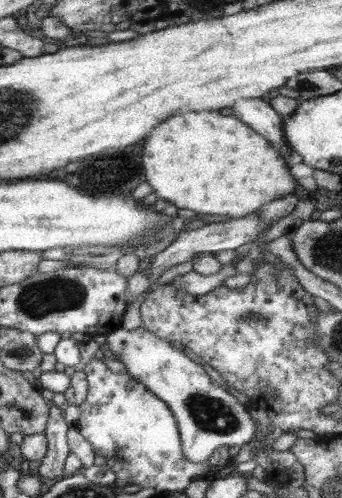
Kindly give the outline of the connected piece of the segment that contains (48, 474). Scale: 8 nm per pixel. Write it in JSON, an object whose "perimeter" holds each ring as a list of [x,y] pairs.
{"perimeter":[[[44,386],[39,387],[40,394],[49,404],[49,419],[44,432],[48,447],[44,459],[41,460],[40,468],[38,468],[38,475],[46,480],[56,480],[58,476],[62,475],[65,461],[71,454],[67,441],[69,426],[64,421],[64,415],[58,405],[52,401],[55,392]]]}

